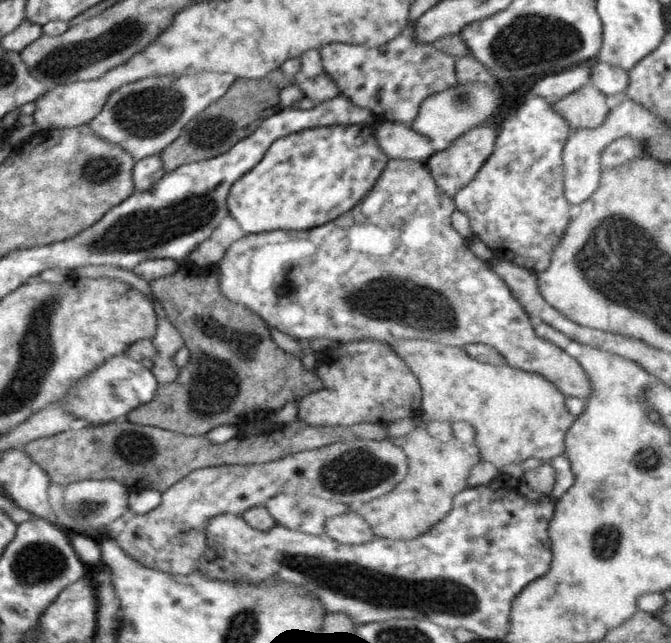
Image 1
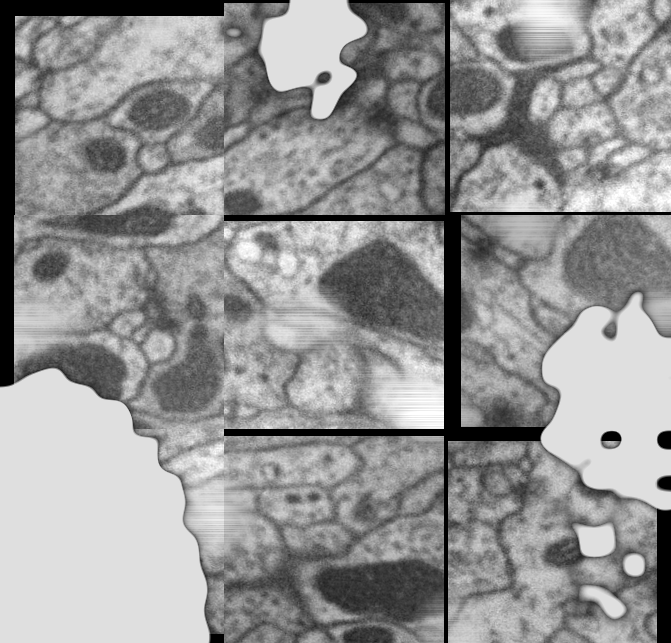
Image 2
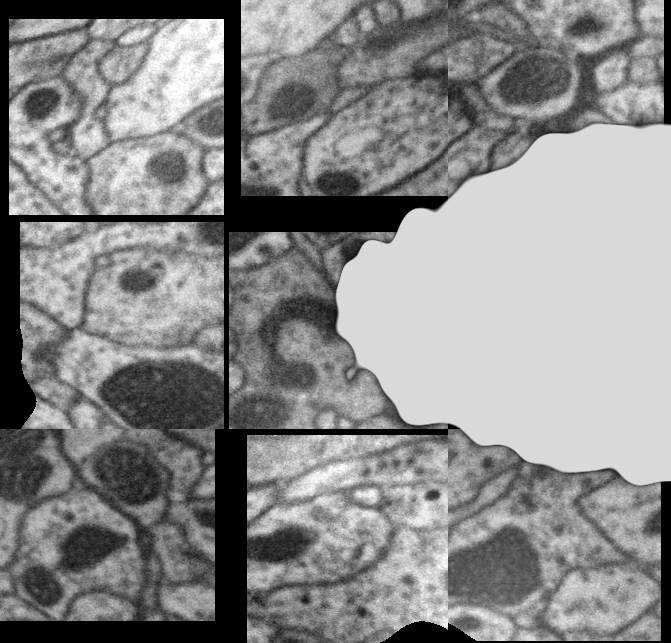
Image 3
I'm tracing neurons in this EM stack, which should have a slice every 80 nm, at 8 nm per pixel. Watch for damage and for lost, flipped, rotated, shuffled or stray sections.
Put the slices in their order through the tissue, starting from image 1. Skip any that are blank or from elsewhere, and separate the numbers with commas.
1, 2, 3

